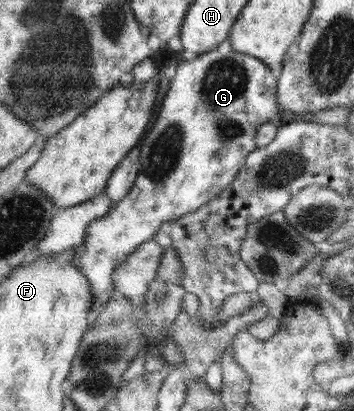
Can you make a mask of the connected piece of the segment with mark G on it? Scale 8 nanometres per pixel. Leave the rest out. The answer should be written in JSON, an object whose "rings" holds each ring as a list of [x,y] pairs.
{"rings":[[[229,39],[219,45],[219,49],[216,47],[213,51],[209,51],[204,54],[198,54],[196,58],[192,60],[185,60],[181,62],[175,70],[175,75],[170,79],[169,89],[163,98],[163,101],[158,105],[157,112],[155,113],[155,119],[150,125],[147,132],[143,135],[143,138],[139,142],[140,144],[140,156],[139,161],[141,164],[140,172],[137,174],[133,187],[129,190],[129,193],[118,202],[115,202],[110,210],[98,220],[93,220],[86,229],[85,236],[85,251],[81,253],[77,252],[73,255],[73,264],[77,265],[77,268],[81,270],[81,273],[85,274],[85,278],[91,284],[90,293],[92,293],[92,301],[98,301],[99,295],[104,291],[113,292],[113,272],[117,270],[119,265],[125,262],[125,258],[137,249],[137,246],[153,240],[154,235],[164,226],[168,226],[178,217],[185,215],[186,213],[195,213],[201,206],[205,205],[208,201],[211,201],[218,193],[221,193],[222,189],[225,189],[234,179],[239,170],[244,166],[247,155],[257,147],[255,136],[257,128],[262,123],[273,121],[273,119],[279,119],[281,115],[280,105],[278,104],[278,97],[276,94],[278,78],[272,74],[270,66],[262,61],[259,61],[252,55],[241,53],[233,50],[233,44],[229,42]]]}

